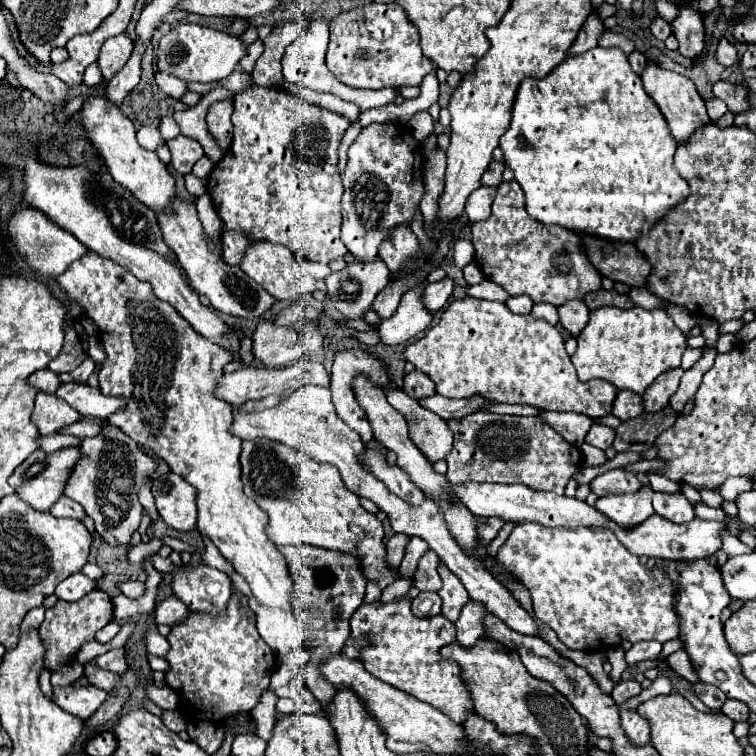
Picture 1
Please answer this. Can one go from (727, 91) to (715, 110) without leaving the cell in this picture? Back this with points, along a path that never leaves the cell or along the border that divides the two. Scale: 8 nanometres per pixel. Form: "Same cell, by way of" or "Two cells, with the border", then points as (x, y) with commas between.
Two cells, with the border (713, 97), (720, 98), (723, 102), (725, 102), (725, 104), (727, 104), (728, 111)

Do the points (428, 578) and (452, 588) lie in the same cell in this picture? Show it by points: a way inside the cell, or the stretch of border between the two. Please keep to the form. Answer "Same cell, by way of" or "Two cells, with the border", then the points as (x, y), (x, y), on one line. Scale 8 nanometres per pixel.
Two cells, with the border (438, 592), (442, 586), (442, 582), (438, 573), (438, 565), (440, 565), (440, 561)

